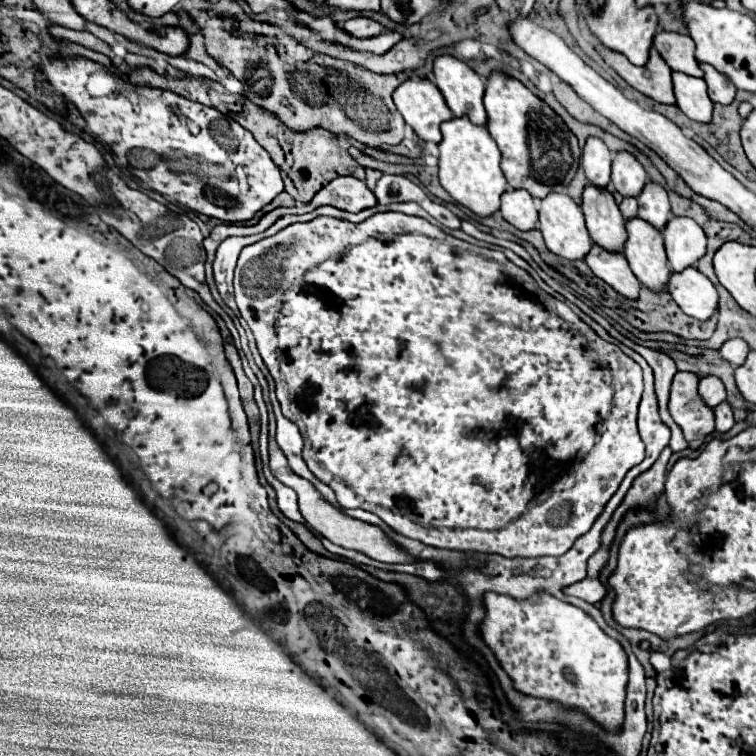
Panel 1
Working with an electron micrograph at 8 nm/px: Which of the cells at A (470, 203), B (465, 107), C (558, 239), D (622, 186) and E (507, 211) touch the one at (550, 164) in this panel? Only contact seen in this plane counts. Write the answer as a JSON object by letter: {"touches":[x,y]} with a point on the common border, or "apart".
{"A":{"touches":[500,156]},"B":{"touches":[483,104]},"C":{"touches":[551,193]},"D":"apart","E":{"touches":[527,192]}}

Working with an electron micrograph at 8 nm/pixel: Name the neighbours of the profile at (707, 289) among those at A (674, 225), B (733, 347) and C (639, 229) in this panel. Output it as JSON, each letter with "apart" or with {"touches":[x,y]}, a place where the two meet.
{"A":{"touches":[683,270]},"B":"apart","C":{"touches":[668,281]}}

